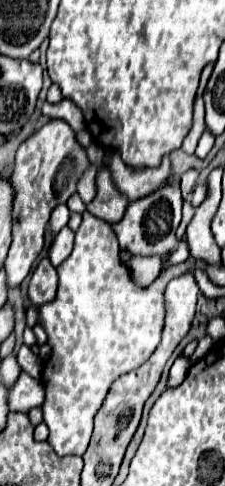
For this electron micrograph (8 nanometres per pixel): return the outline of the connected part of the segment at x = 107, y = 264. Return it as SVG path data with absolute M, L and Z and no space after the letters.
M87 211L83 213L83 223L75 233L73 253L57 269L57 297L39 307L39 323L45 327L53 349L41 377L45 385L43 421L49 427L47 441L57 455L85 453L93 417L111 383L119 375L145 363L161 341L165 285L173 277L183 275L193 267L205 269L205 265L205 261L189 259L161 273L147 289L139 289L131 281L129 269L119 259L119 247L111 225Z

